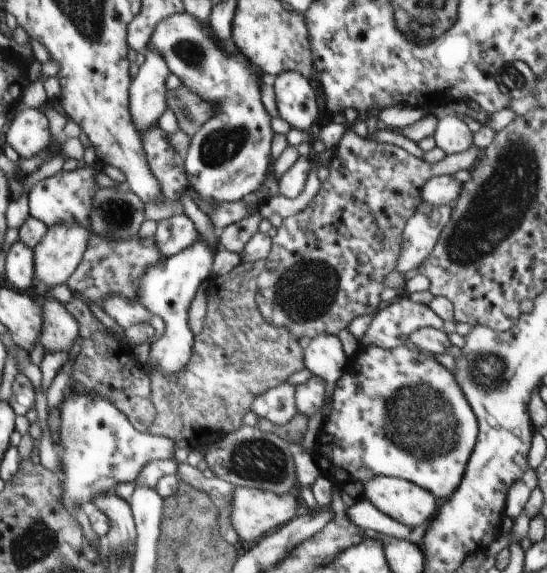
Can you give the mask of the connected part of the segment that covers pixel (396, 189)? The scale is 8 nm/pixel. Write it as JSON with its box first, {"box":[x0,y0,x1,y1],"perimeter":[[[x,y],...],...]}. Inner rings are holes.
{"box":[256,130,484,341],"perimeter":[[[348,130],[335,146],[335,155],[331,163],[329,163],[329,176],[325,181],[321,182],[321,189],[317,195],[307,204],[303,211],[299,211],[295,215],[284,218],[282,225],[277,228],[277,234],[272,238],[272,246],[269,255],[266,257],[265,269],[258,275],[258,287],[256,295],[256,303],[259,313],[263,315],[263,319],[275,327],[285,327],[291,335],[295,335],[300,341],[313,339],[319,334],[337,335],[341,329],[349,327],[351,321],[359,315],[374,315],[381,308],[383,302],[381,300],[381,292],[385,286],[383,281],[391,271],[397,267],[397,259],[401,257],[402,233],[408,219],[413,217],[417,207],[422,203],[421,189],[423,185],[437,176],[452,176],[460,170],[471,170],[476,162],[481,158],[484,149],[473,144],[465,153],[457,155],[446,155],[443,160],[431,164],[427,161],[415,157],[397,147],[388,143],[377,143],[376,141],[365,139],[353,131]]]}

